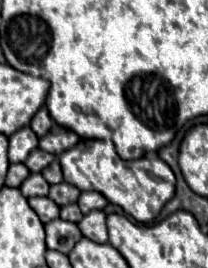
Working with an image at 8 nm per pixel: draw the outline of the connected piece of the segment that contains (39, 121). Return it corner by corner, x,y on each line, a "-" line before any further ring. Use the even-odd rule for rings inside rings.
42,106
42,108
36,112
36,116
32,118
30,128
38,134
38,138
42,138
42,134
46,134
46,130
50,130
50,126
52,126
52,124
54,124
54,122
52,122
52,118
50,118
48,110

